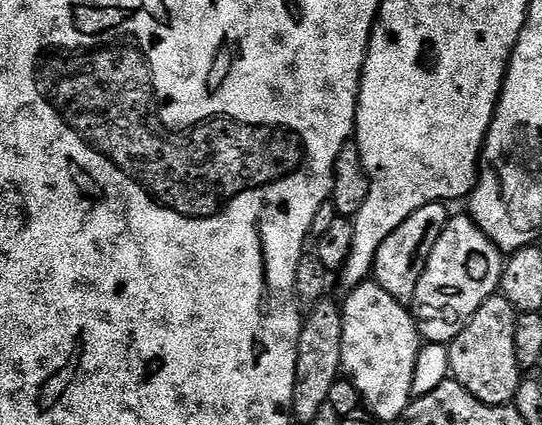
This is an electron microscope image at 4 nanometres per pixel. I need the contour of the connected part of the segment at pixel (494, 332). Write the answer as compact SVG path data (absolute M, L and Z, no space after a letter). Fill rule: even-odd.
M500 293L493 295L479 309L475 309L475 317L467 321L463 333L448 344L449 374L457 380L471 397L483 401L492 407L503 407L512 404L515 393L519 389L523 372L515 357L515 325L517 312Z

